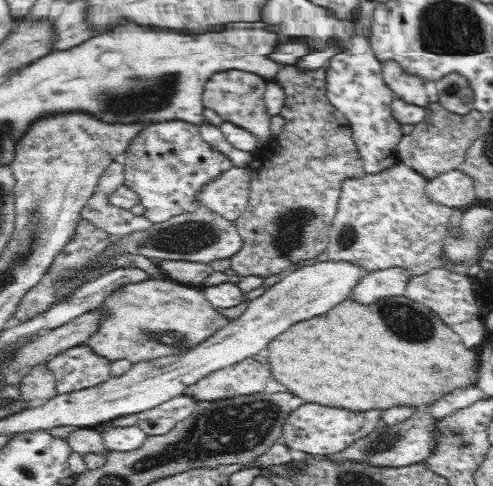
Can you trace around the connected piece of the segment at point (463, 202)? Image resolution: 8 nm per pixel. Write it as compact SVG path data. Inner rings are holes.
M459 169L446 171L429 179L427 192L434 202L452 209L473 205L477 199L474 179Z

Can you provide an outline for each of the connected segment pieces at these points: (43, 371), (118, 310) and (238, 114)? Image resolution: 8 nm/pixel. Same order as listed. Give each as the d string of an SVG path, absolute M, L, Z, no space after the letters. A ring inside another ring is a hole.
M47 363L36 364L19 382L20 398L35 404L54 398L57 395L55 378L47 369Z
M163 261L157 266L169 280L150 278L142 282L128 283L121 286L120 290L110 292L98 306L100 309L89 310L89 312L99 312L101 317L99 325L96 326L96 332L90 337L87 345L110 362L126 359L131 363L137 363L164 355L183 353L185 349L208 340L210 336L216 334L216 331L230 322L230 318L220 314L217 311L218 308L214 308L211 302L206 300L202 290L194 287L202 285L202 281L215 272L209 264L191 261Z
M243 70L217 72L205 82L203 105L205 108L216 111L224 121L230 121L251 132L260 145L270 144L272 113L266 108L266 103L263 101L266 97L266 89L265 79L257 74L243 72Z

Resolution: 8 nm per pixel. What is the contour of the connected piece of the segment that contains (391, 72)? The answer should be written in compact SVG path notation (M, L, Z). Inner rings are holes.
M394 60L382 61L381 73L384 82L394 91L395 98L421 107L429 103L424 85L427 82L420 75L404 71Z

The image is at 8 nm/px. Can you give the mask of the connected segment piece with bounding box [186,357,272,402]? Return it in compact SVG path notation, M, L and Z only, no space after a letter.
M250 357L208 374L191 385L186 394L200 402L264 393L270 375L271 371L264 364Z

